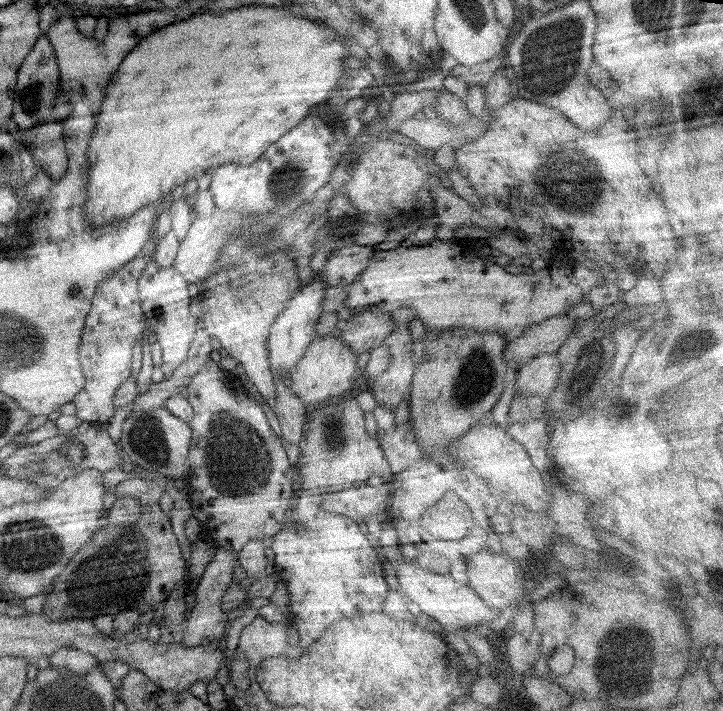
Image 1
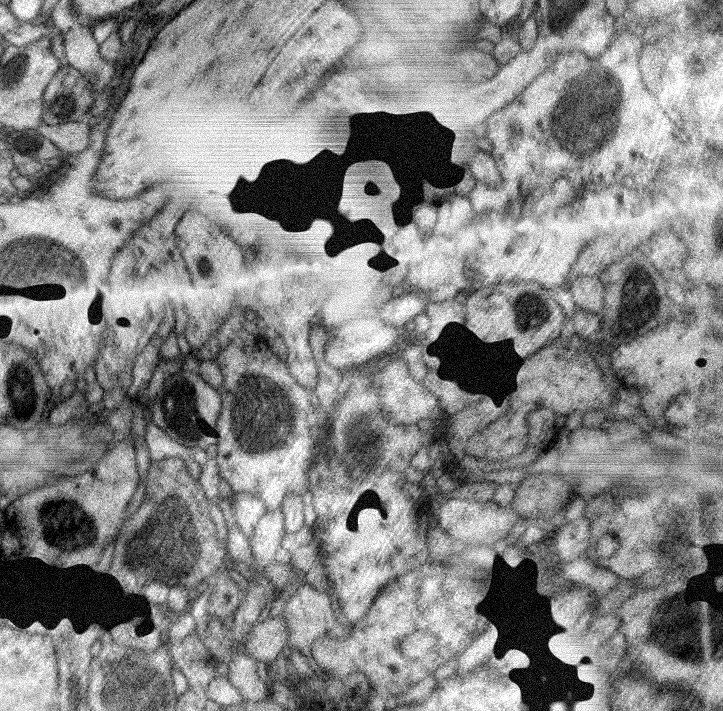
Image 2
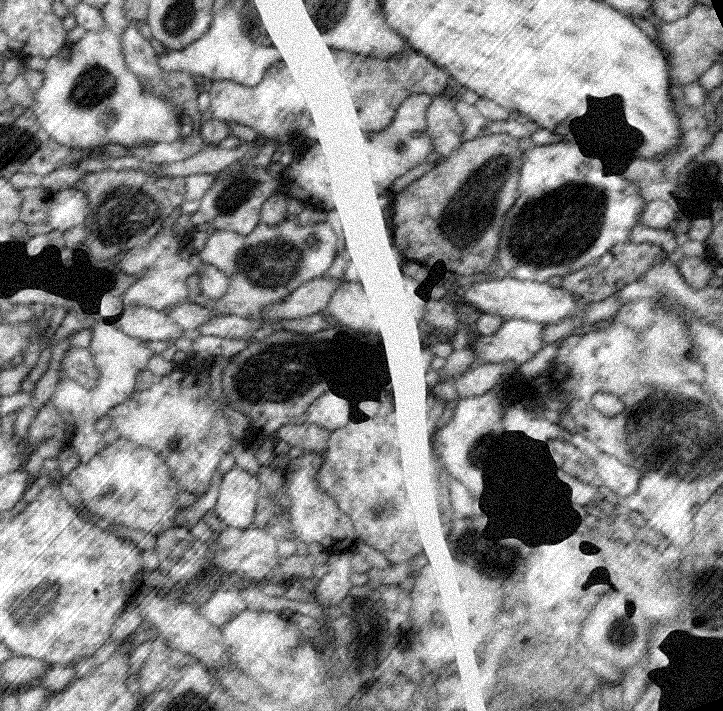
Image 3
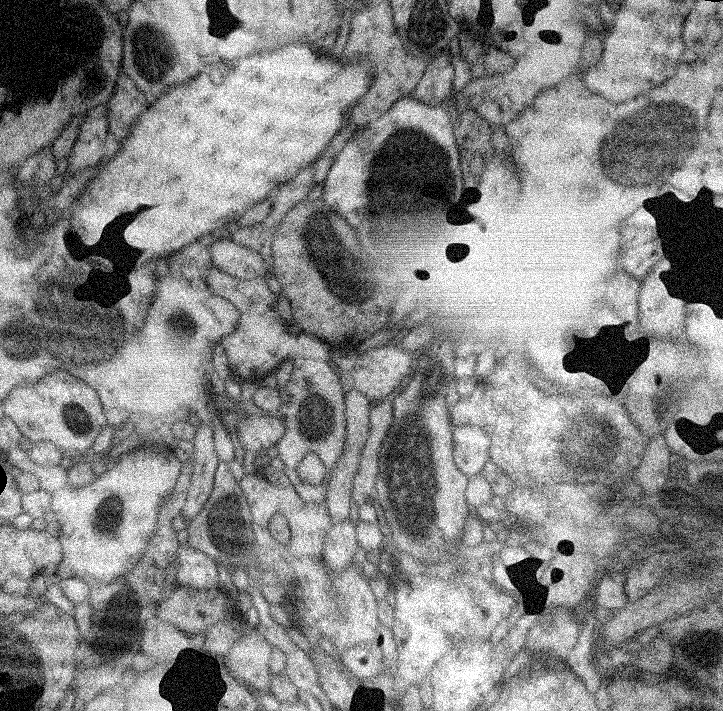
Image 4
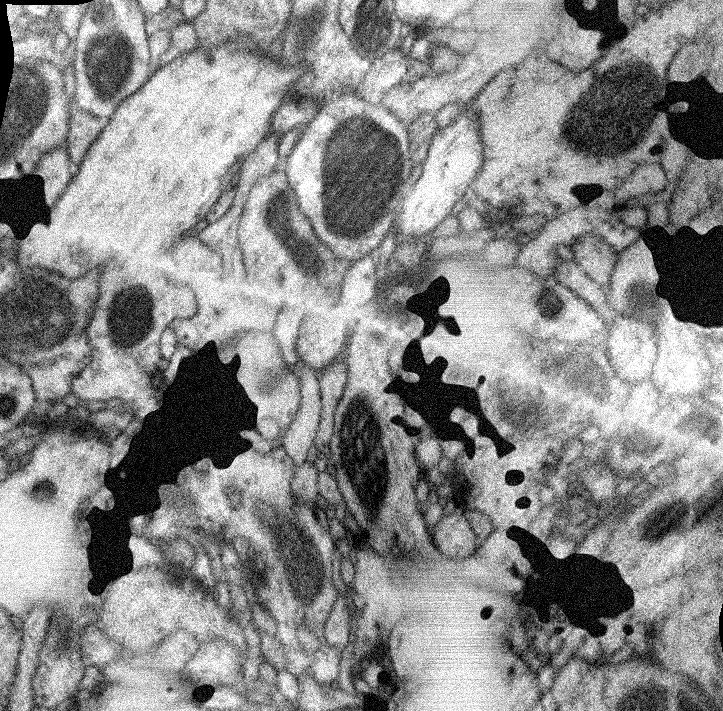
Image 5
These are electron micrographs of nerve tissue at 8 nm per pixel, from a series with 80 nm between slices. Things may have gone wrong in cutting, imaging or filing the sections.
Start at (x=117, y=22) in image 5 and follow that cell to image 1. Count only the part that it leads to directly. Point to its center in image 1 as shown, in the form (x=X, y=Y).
(x=37, y=79)

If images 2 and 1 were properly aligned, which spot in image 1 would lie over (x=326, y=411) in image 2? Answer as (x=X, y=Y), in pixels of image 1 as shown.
(x=295, y=457)

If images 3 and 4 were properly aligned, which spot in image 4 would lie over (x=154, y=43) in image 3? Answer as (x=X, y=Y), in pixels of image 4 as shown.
(x=95, y=452)

